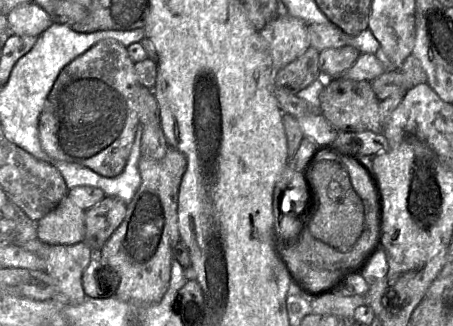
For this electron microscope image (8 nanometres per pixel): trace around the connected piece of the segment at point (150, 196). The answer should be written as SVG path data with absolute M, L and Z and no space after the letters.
M169 146L166 155L159 160L140 158L139 160L139 171L141 174L141 184L133 199L127 204L127 210L125 218L119 227L113 232L108 241L100 250L99 254L97 254L99 260L103 264L104 267L107 267L113 270L119 277L119 284L115 290L115 297L118 299L129 302L131 304L153 304L159 302L164 294L166 293L169 282L171 278L171 269L172 269L172 261L174 259L173 256L173 247L174 245L180 241L179 237L179 229L178 229L178 197L179 197L179 188L182 181L182 177L186 170L187 161L185 156L175 148Z

